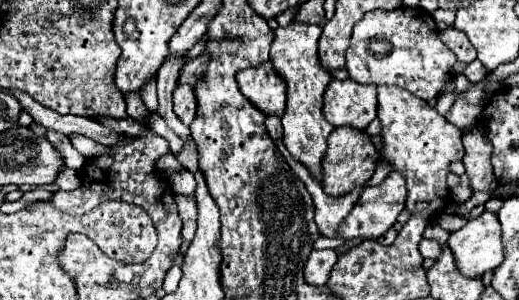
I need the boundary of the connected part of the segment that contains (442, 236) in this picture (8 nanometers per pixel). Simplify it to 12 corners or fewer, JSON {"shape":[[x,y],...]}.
{"shape":[[432,223],[424,229],[424,239],[448,241],[448,233]]}

